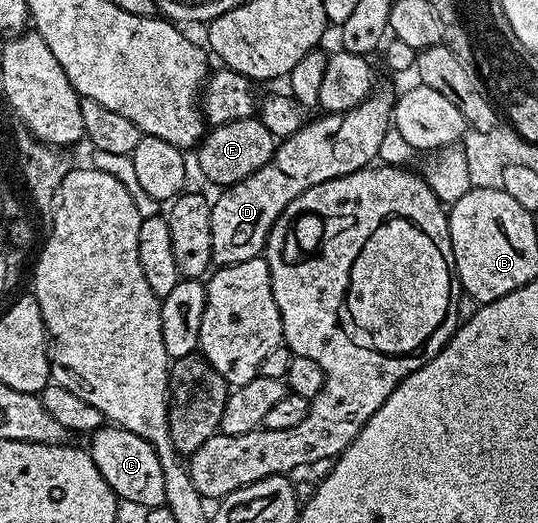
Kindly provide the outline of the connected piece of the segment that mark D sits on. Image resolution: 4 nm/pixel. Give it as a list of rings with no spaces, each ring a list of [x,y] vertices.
[[[379,91],[370,94],[368,99],[349,111],[325,113],[320,116],[322,119],[310,118],[300,130],[280,140],[274,146],[273,155],[267,161],[267,165],[255,169],[255,173],[243,177],[243,181],[232,183],[231,186],[224,188],[220,192],[221,196],[212,200],[211,249],[213,263],[217,267],[226,267],[239,261],[258,258],[265,250],[269,230],[275,225],[285,206],[295,201],[295,197],[299,197],[315,185],[323,185],[323,181],[331,181],[335,177],[355,173],[360,167],[368,167],[377,159],[379,144],[383,142],[383,136],[391,130],[395,102],[392,94],[389,96],[387,92]]]

